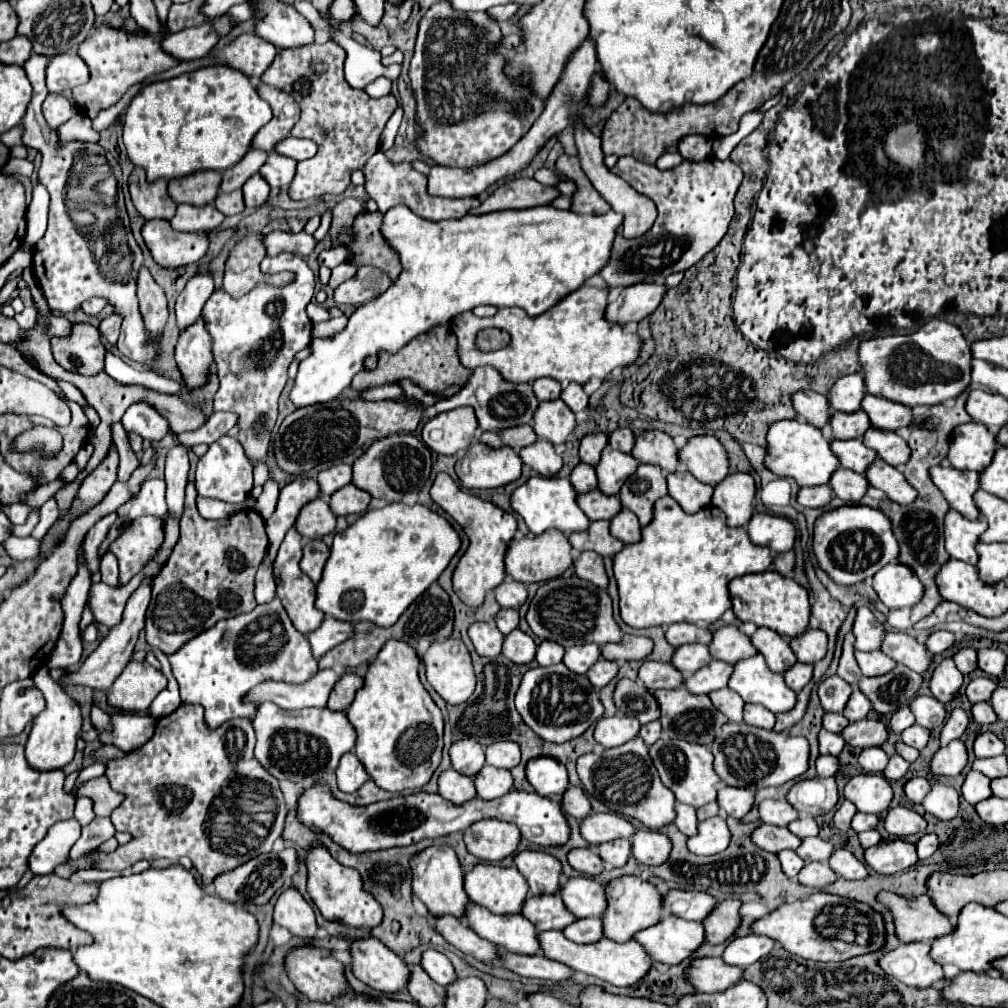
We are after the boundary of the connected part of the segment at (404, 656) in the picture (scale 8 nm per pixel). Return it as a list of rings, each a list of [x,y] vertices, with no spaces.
[[[386,642],[368,666],[364,686],[348,708],[348,718],[358,734],[354,754],[374,782],[390,792],[424,786],[442,756],[442,714],[418,678],[418,664],[420,658],[406,642]]]

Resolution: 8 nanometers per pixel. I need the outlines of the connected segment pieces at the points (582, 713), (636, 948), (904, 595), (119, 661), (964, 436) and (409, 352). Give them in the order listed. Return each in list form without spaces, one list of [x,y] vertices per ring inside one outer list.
[[[554,664],[546,668],[538,666],[528,670],[522,676],[520,688],[516,692],[516,710],[540,738],[556,744],[580,736],[604,714],[604,706],[598,700],[598,694],[588,678],[566,670],[564,664]]]
[[[548,930],[548,932],[538,932],[538,942],[540,942],[542,956],[562,962],[572,970],[580,970],[584,974],[596,976],[604,982],[614,984],[614,986],[632,986],[650,970],[650,966],[654,962],[636,940],[628,940],[624,944],[620,944],[620,942],[602,938],[592,944],[574,944],[560,930]]]
[[[890,562],[874,574],[874,590],[888,608],[906,608],[922,600],[924,588],[918,576],[900,562]]]
[[[146,576],[140,586],[132,592],[132,596],[126,602],[126,610],[124,610],[124,620],[110,628],[108,636],[100,642],[100,646],[80,664],[80,668],[76,672],[64,672],[62,678],[58,680],[60,686],[88,686],[94,690],[108,690],[112,686],[112,682],[122,674],[124,666],[130,662],[134,644],[138,640],[138,632],[144,628],[144,618],[146,618],[146,608],[150,604],[152,598],[152,580],[154,576]]]
[[[978,422],[960,424],[952,432],[948,462],[958,470],[976,470],[982,472],[996,450],[994,434]]]
[[[436,326],[434,330],[420,334],[418,338],[412,338],[398,354],[382,354],[382,358],[378,358],[378,366],[374,370],[356,374],[350,388],[354,392],[364,392],[368,388],[410,378],[418,388],[422,388],[428,394],[434,394],[438,398],[452,398],[454,394],[458,394],[458,390],[462,390],[462,386],[470,376],[472,370],[460,364],[458,340],[452,334],[452,330],[448,326]]]

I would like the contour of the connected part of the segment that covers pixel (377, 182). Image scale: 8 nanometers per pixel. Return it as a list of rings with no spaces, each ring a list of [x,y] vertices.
[[[380,150],[366,162],[361,170],[366,174],[366,184],[364,184],[364,188],[366,188],[368,196],[376,200],[380,212],[388,212],[392,206],[404,204],[404,206],[408,206],[414,214],[438,222],[438,220],[462,218],[462,216],[466,216],[466,212],[468,212],[470,208],[478,208],[478,206],[480,206],[480,200],[478,200],[476,196],[458,198],[458,200],[454,200],[454,198],[430,196],[430,194],[428,194],[428,182],[426,182],[426,176],[424,176],[424,174],[416,172],[408,162],[390,164],[385,154],[380,152]]]

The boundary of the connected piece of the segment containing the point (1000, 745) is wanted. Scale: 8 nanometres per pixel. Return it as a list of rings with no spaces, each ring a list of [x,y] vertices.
[[[982,732],[974,740],[974,754],[978,758],[988,758],[988,756],[998,756],[1004,752],[1004,742],[992,734],[992,732]]]

